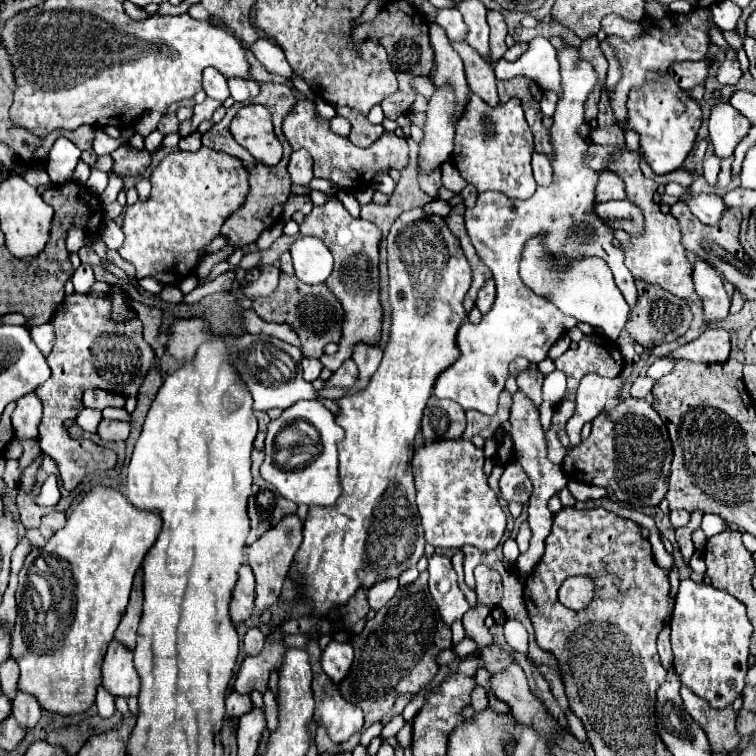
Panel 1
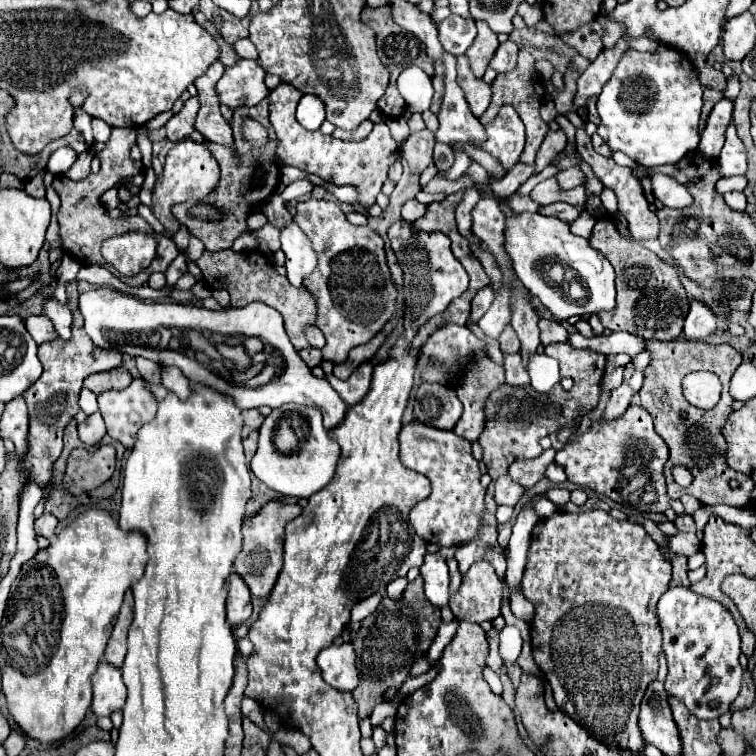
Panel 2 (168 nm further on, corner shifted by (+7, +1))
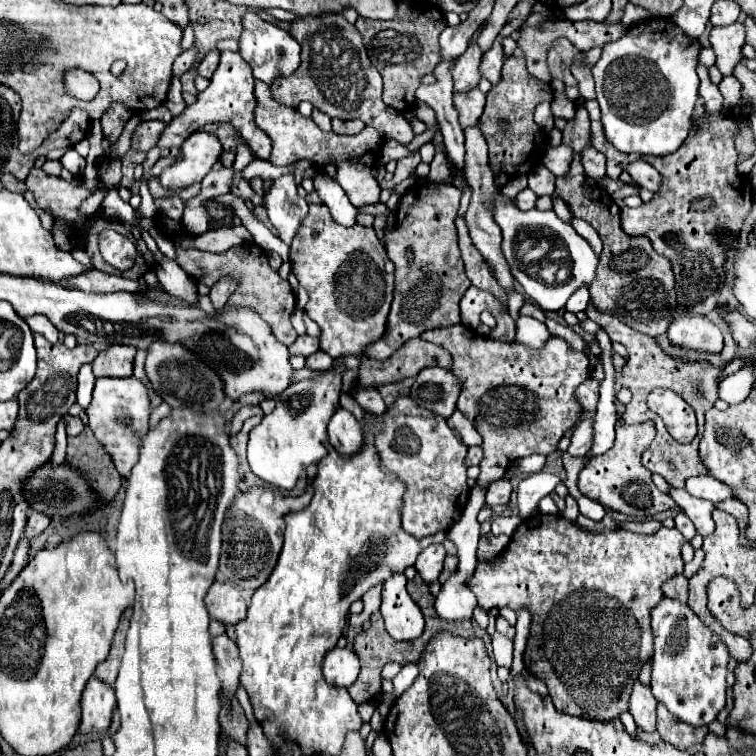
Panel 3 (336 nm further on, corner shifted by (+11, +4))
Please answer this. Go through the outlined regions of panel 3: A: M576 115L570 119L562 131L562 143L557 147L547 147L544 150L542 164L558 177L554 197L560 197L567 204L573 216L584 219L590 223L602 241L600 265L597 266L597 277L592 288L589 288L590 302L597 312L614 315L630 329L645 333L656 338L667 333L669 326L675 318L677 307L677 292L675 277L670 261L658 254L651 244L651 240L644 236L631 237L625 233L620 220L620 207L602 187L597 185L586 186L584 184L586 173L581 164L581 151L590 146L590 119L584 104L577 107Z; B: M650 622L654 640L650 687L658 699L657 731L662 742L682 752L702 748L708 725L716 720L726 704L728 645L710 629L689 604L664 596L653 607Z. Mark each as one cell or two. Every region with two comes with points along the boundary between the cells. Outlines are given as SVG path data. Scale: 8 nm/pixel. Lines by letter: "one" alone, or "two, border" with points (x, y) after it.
A: two, border (562, 142), (572, 149), (573, 158), (569, 163), (569, 170), (566, 175), (558, 178)
B: two, border (658, 702), (661, 702), (675, 716), (685, 722), (695, 726), (703, 724), (707, 726)

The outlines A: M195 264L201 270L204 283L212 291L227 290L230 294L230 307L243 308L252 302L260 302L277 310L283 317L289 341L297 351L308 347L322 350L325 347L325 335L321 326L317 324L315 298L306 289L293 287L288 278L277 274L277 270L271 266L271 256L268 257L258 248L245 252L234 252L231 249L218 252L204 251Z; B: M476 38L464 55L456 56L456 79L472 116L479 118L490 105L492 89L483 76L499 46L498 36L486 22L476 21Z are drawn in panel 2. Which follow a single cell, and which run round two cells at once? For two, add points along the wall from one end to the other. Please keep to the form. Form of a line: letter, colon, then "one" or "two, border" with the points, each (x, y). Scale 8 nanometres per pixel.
A: two, border (317, 324), (308, 323), (303, 328), (309, 346)
B: two, border (464, 54), (470, 71), (482, 79)

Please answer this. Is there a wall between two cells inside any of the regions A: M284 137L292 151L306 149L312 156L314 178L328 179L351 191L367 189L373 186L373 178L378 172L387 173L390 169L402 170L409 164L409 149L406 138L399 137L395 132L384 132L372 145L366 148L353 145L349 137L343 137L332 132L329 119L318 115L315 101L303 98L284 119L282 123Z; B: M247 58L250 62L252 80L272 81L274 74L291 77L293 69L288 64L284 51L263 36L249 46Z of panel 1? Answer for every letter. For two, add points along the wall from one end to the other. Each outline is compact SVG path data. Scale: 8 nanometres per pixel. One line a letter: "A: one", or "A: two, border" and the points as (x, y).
A: one
B: two, border (248, 50), (267, 70), (274, 73)

